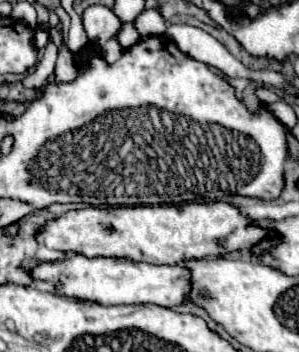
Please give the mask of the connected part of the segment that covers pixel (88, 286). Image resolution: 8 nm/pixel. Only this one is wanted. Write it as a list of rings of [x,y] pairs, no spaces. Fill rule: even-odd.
[[[76,254],[56,262],[42,262],[30,268],[34,280],[52,282],[56,294],[78,300],[90,300],[104,306],[110,304],[156,304],[164,308],[178,306],[188,300],[190,272],[184,266],[156,266],[146,262],[132,262],[126,258],[86,258]]]

